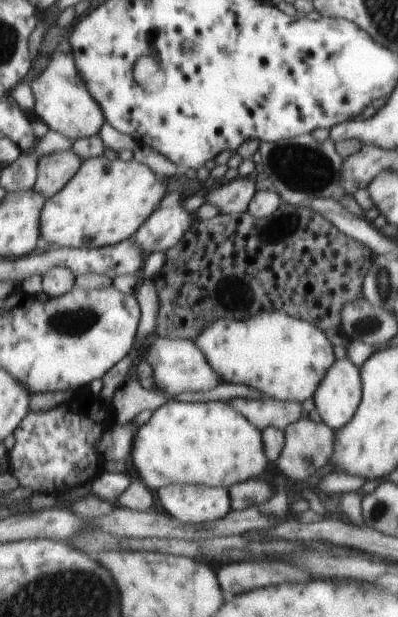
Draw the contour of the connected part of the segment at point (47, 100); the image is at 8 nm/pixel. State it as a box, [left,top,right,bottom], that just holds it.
[31,50,106,141]

